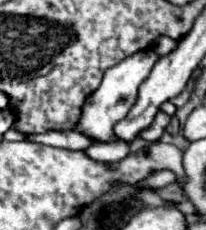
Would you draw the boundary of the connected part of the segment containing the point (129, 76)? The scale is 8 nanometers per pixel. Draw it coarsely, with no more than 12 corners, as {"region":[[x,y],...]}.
{"region":[[154,50],[108,68],[74,130],[116,142],[116,122],[160,56]]}

